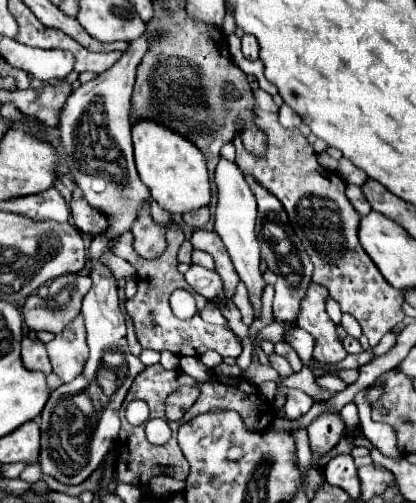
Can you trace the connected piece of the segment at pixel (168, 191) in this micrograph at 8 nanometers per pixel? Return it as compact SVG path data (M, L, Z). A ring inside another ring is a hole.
M139 119L131 125L133 147L135 147L135 163L141 181L149 187L151 197L169 213L187 213L209 205L211 187L209 175L205 167L203 153L183 135L171 131L161 123L153 123L151 119Z

